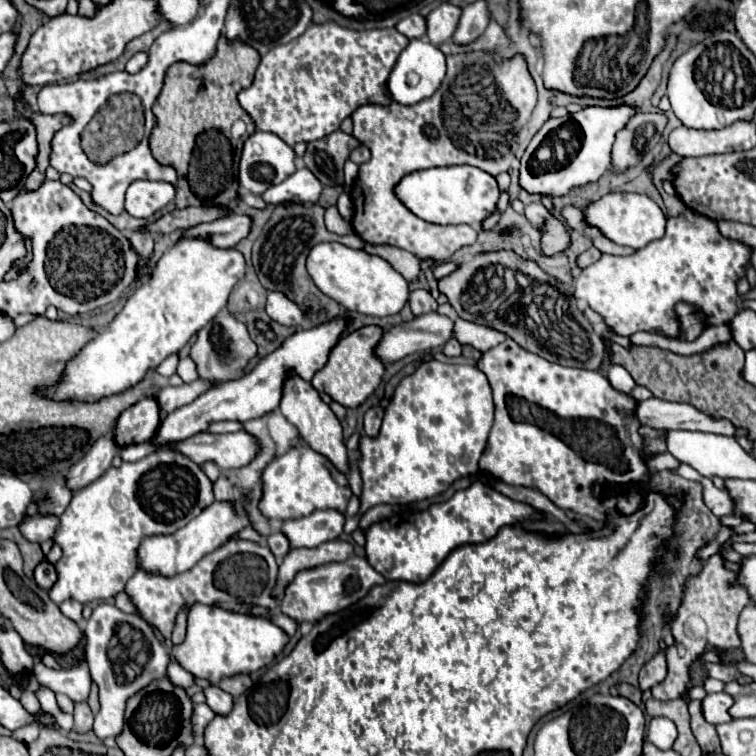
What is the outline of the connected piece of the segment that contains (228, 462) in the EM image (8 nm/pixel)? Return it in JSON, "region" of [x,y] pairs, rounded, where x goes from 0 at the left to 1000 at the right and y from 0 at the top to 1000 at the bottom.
{"region":[[[319,569],[311,574],[263,571],[261,577],[239,582],[224,593],[239,598],[242,603],[263,614],[266,622],[271,611],[282,611],[292,619],[292,624],[303,619],[319,619],[329,614],[340,601],[337,579]]]}

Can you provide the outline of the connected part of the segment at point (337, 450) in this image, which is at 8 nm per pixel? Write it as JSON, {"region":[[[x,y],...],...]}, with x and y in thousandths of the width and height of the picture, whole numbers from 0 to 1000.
{"region":[[[388,497],[388,500],[380,500],[377,505],[377,513],[374,513],[374,529],[372,529],[372,537],[369,537],[372,548],[393,566],[398,582],[414,593],[417,598],[422,598],[425,603],[430,603],[448,624],[459,627],[462,624],[462,598],[456,593],[456,585],[454,585],[454,574],[451,574],[451,561],[448,556],[443,553],[443,548],[438,545],[438,540],[422,526],[419,516],[398,503],[396,497]]]}

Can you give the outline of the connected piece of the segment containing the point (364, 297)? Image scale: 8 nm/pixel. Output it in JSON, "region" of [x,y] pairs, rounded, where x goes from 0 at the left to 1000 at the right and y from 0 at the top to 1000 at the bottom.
{"region":[[[446,320],[419,323],[406,341],[406,360],[417,378],[446,397],[462,413],[478,413],[491,418],[520,418],[541,397],[541,373],[517,354],[517,349],[501,339],[491,339],[480,331],[467,331]]]}

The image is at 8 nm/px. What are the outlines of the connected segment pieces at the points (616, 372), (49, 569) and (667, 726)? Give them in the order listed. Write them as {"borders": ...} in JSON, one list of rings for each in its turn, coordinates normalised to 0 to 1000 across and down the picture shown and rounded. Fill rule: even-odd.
{"borders":[[[[808,481],[806,484],[806,505],[816,516],[824,516],[824,519],[835,519],[843,511],[840,503],[832,497],[832,492],[824,484],[816,484],[816,481]]],[[[54,741],[54,743],[49,746],[49,751],[46,751],[46,767],[49,767],[49,772],[52,772],[54,778],[65,780],[65,778],[73,772],[73,767],[75,767],[73,749],[65,746],[62,741]]],[[[864,950],[856,979],[874,992],[885,992],[896,976],[896,963],[885,950]]]]}

